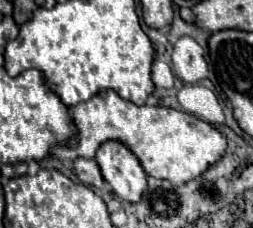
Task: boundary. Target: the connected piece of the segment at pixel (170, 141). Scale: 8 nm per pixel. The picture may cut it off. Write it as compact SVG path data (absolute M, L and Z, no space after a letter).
M102 90L72 110L74 122L80 130L80 142L78 148L54 148L52 154L62 162L72 162L78 156L94 158L100 144L106 140L120 140L138 156L146 174L182 186L214 166L226 152L226 138L210 122L166 106L136 106L128 100L122 100L114 90Z

